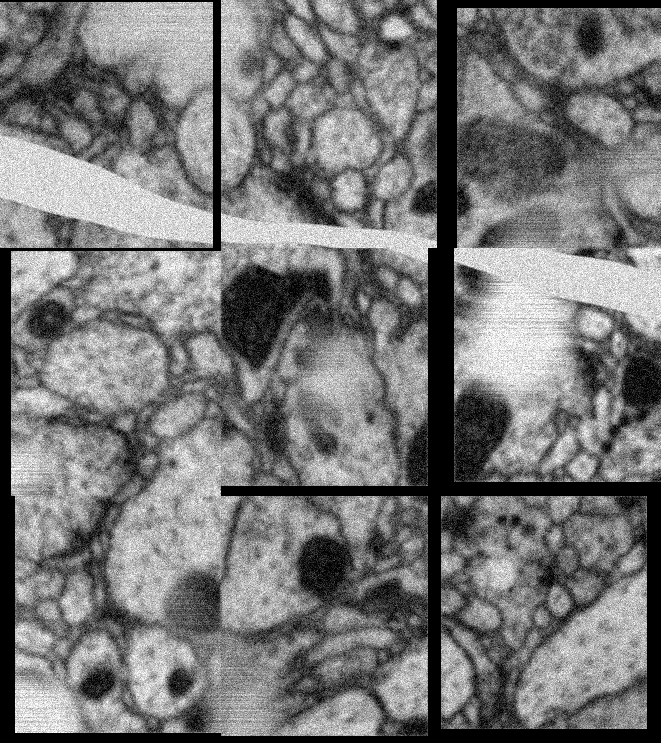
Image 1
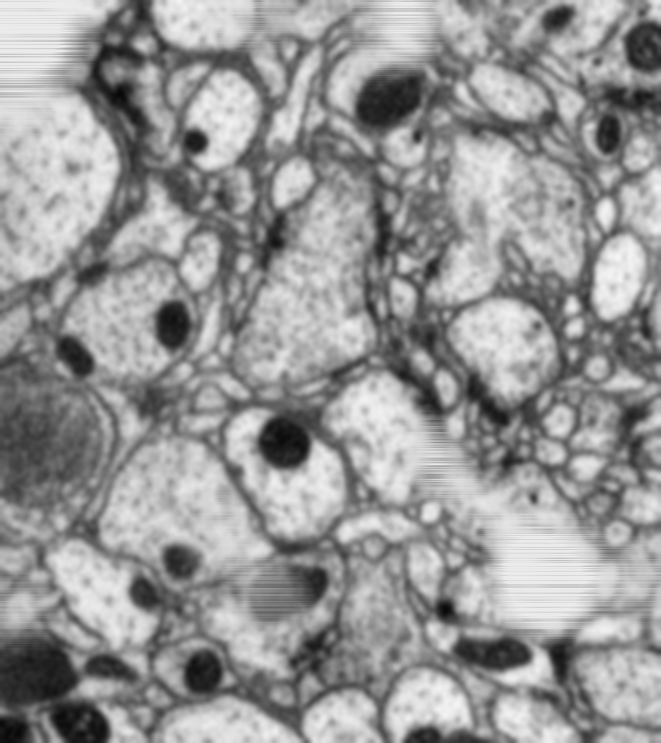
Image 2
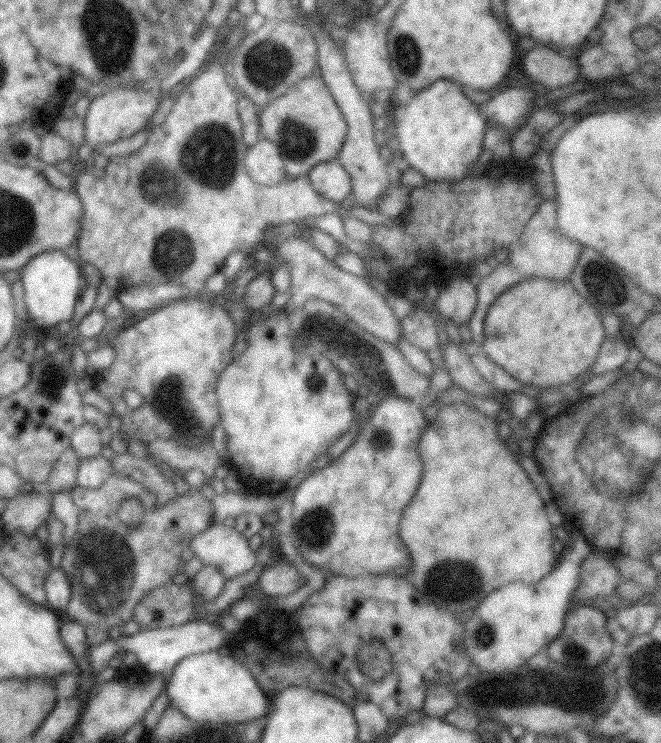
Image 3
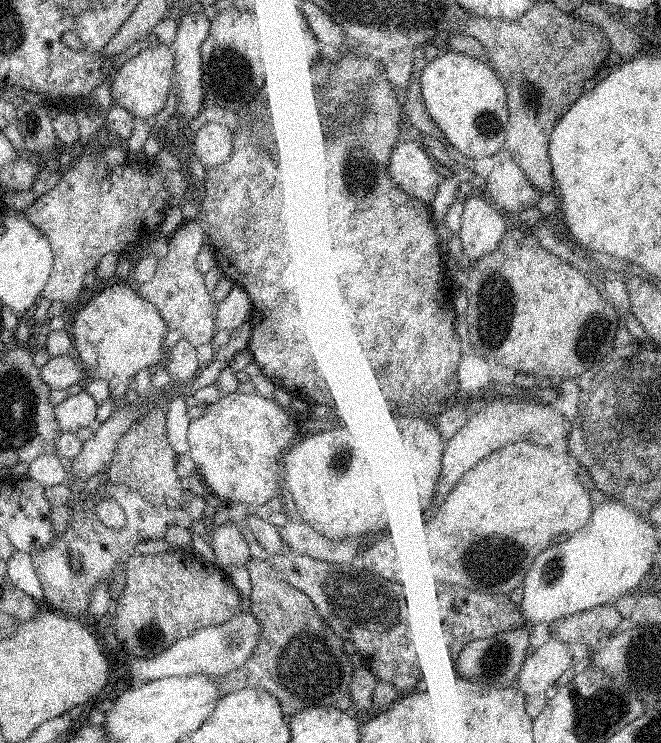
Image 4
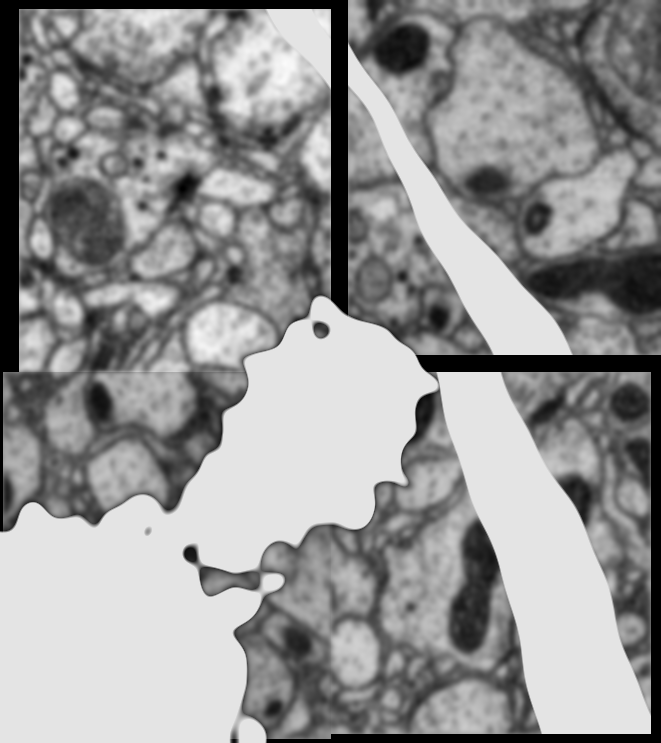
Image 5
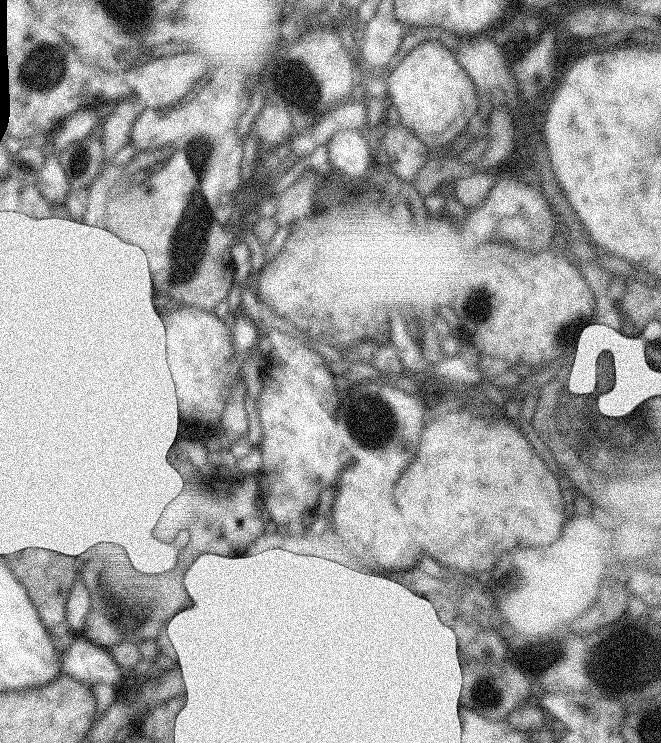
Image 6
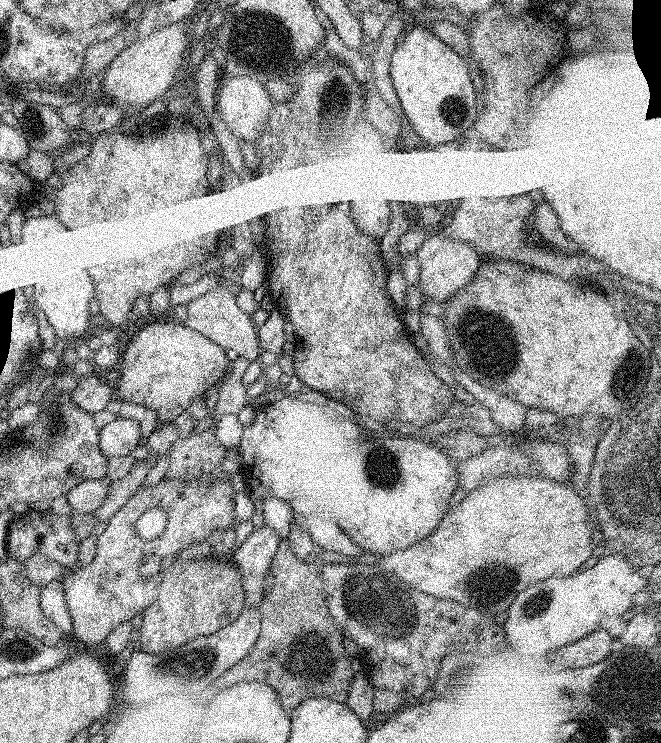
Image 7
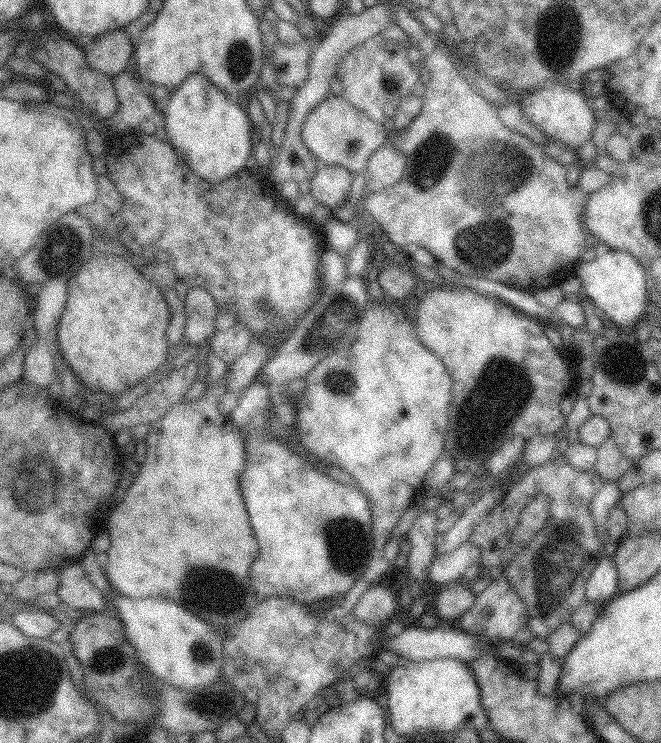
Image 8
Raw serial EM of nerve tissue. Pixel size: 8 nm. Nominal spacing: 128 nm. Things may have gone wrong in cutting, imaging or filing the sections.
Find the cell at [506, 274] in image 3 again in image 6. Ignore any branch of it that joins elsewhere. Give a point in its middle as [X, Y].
[516, 213]

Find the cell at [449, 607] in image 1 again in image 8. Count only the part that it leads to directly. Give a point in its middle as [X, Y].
[451, 602]

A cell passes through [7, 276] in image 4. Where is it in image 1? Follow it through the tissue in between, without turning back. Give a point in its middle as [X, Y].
[655, 250]

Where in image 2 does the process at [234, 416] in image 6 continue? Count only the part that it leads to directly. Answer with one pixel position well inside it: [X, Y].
[446, 384]

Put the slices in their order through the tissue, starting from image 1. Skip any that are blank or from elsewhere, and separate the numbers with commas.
1, 8, 3, 5, 6, 2, 7, 4

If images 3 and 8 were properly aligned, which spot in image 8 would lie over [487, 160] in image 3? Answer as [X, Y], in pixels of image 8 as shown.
[166, 146]

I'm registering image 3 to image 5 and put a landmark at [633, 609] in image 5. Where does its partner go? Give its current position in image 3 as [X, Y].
[262, 272]

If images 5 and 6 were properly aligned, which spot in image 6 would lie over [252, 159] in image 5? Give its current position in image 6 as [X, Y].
[289, 529]

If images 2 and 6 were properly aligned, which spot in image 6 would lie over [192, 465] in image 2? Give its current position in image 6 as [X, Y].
[457, 445]

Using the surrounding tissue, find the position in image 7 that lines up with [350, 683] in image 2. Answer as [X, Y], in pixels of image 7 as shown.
[316, 692]

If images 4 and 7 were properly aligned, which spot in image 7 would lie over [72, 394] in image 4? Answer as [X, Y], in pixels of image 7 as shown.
[116, 415]

